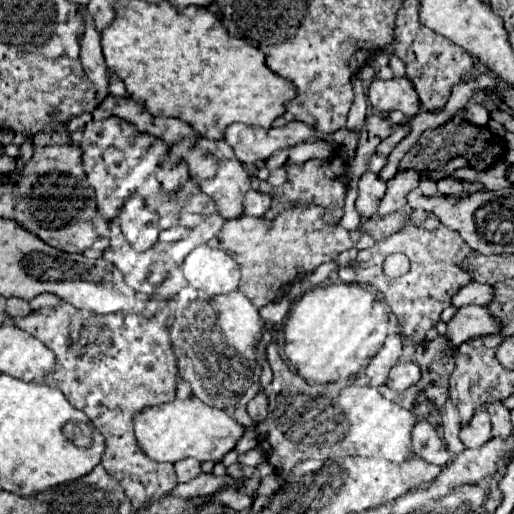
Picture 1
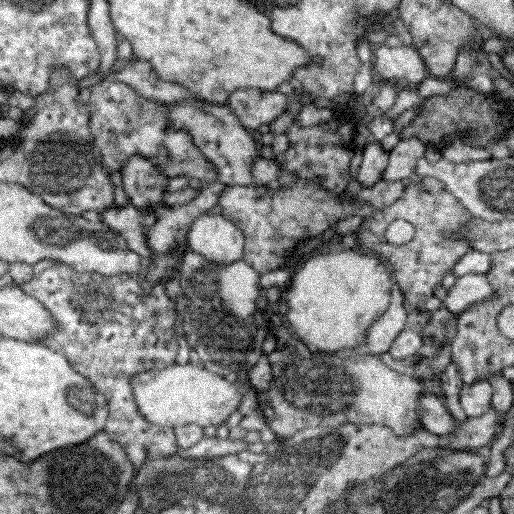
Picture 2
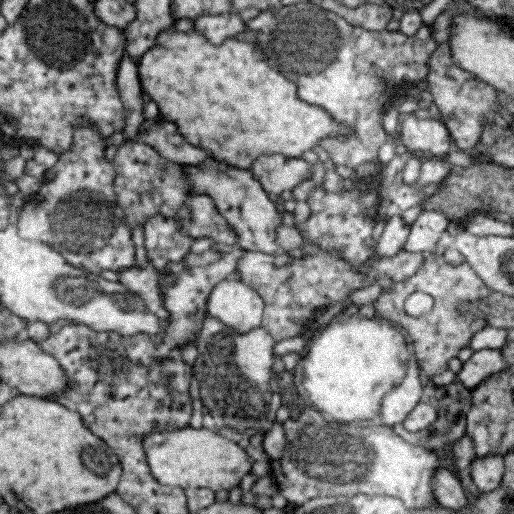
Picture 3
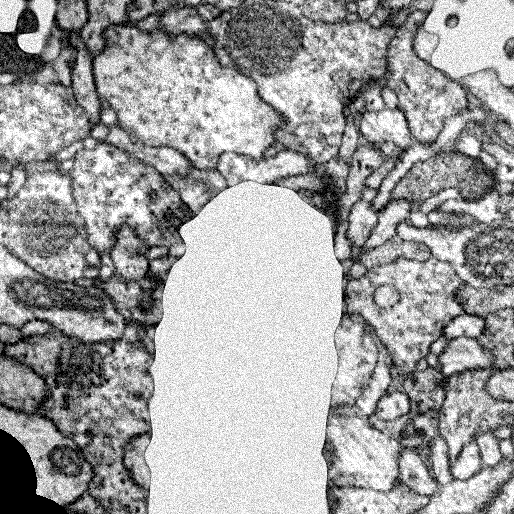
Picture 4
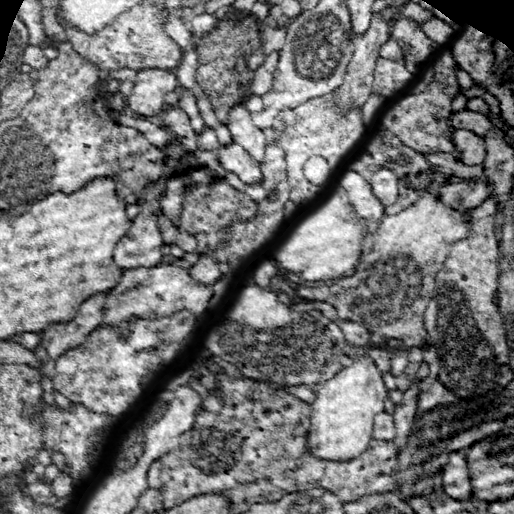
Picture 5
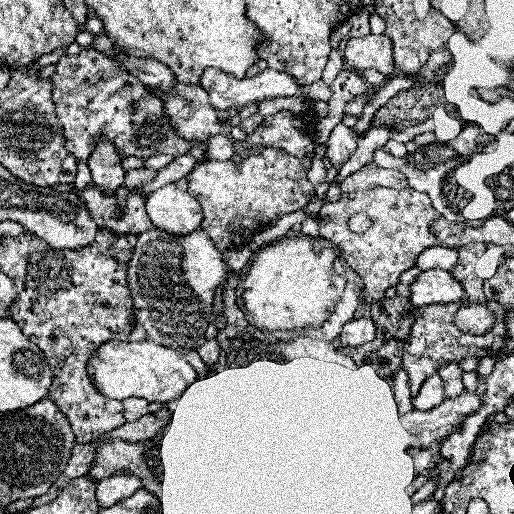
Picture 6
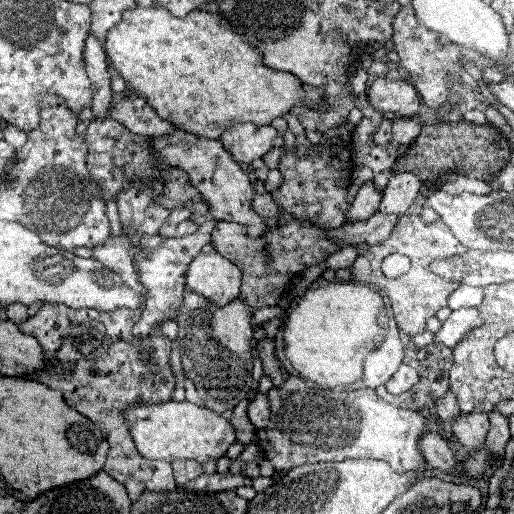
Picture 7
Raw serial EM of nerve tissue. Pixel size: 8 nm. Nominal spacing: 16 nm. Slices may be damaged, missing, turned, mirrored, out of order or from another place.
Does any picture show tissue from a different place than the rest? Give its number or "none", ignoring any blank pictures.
none

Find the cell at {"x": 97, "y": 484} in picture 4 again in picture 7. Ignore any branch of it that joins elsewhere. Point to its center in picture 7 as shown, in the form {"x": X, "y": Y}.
{"x": 91, "y": 357}

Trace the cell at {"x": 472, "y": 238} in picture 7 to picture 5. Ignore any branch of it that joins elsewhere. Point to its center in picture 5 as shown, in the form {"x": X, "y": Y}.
{"x": 319, "y": 46}

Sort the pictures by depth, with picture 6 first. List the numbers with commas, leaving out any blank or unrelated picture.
6, 4, 1, 5, 2, 3, 7

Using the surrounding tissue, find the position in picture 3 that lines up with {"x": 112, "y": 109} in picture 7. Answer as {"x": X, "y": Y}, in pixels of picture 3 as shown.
{"x": 143, "y": 134}

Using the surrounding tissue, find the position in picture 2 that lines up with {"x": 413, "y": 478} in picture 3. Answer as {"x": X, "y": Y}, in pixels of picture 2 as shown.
{"x": 401, "y": 406}

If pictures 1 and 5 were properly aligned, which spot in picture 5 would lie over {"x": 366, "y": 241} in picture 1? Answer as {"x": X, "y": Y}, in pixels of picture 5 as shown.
{"x": 282, "y": 187}

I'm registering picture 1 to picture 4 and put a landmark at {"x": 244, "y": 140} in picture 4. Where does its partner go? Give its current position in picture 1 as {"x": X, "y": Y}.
{"x": 252, "y": 110}

